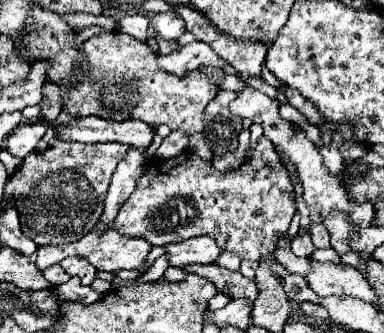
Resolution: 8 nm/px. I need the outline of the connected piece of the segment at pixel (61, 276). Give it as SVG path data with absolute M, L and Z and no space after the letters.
M58 264L52 266L52 268L46 268L42 274L44 274L44 278L46 278L52 286L56 286L56 284L64 284L64 282L70 280L70 276L68 276L68 274L62 270L62 266L58 266Z

